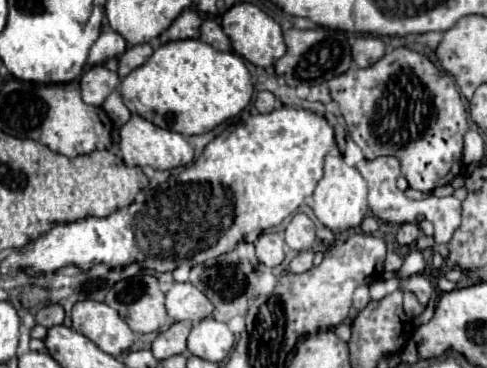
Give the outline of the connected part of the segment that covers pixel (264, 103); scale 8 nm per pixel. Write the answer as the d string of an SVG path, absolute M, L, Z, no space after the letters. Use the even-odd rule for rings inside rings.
M260 91L256 95L256 103L254 107L258 109L258 113L270 113L276 107L276 97L270 91Z

